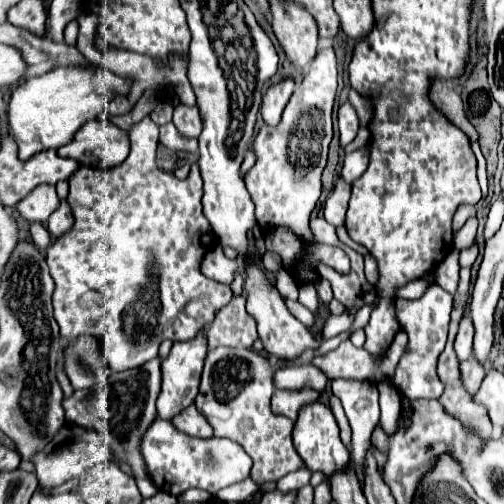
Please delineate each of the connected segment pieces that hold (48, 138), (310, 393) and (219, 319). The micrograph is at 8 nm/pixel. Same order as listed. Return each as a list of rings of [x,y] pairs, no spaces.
[[[55,68],[43,76],[29,78],[21,82],[11,98],[5,118],[5,128],[11,134],[11,138],[17,144],[19,160],[29,160],[37,152],[59,148],[63,144],[69,144],[73,140],[73,134],[93,118],[99,118],[99,114],[107,108],[109,92],[111,94],[127,94],[129,80],[113,76],[113,72],[107,72],[105,68]]]
[[[301,388],[301,390],[293,390],[293,392],[277,392],[271,398],[271,410],[277,416],[287,416],[293,422],[297,420],[297,414],[303,406],[313,404],[319,398],[317,390],[311,388]]]
[[[245,294],[233,298],[221,312],[217,312],[215,322],[207,330],[209,350],[217,346],[243,346],[251,348],[257,340],[257,322],[245,310]]]

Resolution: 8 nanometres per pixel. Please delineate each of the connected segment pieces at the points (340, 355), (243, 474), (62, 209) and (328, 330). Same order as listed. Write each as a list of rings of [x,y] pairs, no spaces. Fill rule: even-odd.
[[[401,330],[389,350],[379,358],[373,360],[363,348],[355,348],[351,340],[341,342],[335,350],[327,352],[325,356],[315,356],[313,366],[325,372],[329,378],[359,378],[359,380],[393,380],[397,360],[405,350],[405,332]]]
[[[155,418],[151,426],[145,430],[139,448],[151,482],[159,490],[165,490],[173,496],[179,496],[189,488],[219,492],[225,486],[245,480],[251,470],[251,458],[239,444],[225,438],[193,440],[191,436],[181,436],[181,432],[173,428],[173,424],[161,418]]]
[[[61,200],[57,212],[53,212],[53,216],[49,216],[49,220],[47,220],[47,230],[49,230],[51,238],[57,240],[63,234],[67,234],[71,228],[73,228],[73,214],[69,212],[69,206],[65,204],[65,200]]]
[[[345,310],[341,316],[329,316],[329,318],[327,318],[327,322],[325,322],[325,328],[323,328],[323,338],[327,340],[327,338],[337,336],[339,332],[349,330],[349,326],[351,326],[351,322],[353,322],[353,318],[355,318],[355,314],[353,314],[353,312],[349,312],[349,310]]]

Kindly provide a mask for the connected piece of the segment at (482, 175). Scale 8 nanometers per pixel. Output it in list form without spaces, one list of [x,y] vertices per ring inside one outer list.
[[[473,142],[473,152],[475,152],[477,160],[479,160],[479,184],[481,184],[483,192],[485,192],[487,190],[487,162],[485,162],[485,156],[481,154],[481,150],[479,150],[479,146],[475,142]]]

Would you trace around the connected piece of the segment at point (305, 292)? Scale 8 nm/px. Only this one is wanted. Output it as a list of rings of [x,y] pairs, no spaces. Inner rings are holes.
[[[301,284],[299,286],[299,302],[309,308],[313,314],[319,312],[319,296],[313,284]]]

